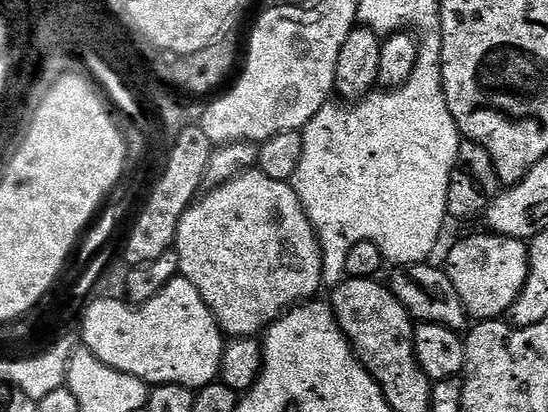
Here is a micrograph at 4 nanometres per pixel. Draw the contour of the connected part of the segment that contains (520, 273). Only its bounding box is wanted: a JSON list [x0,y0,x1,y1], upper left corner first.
[444,235,530,322]

